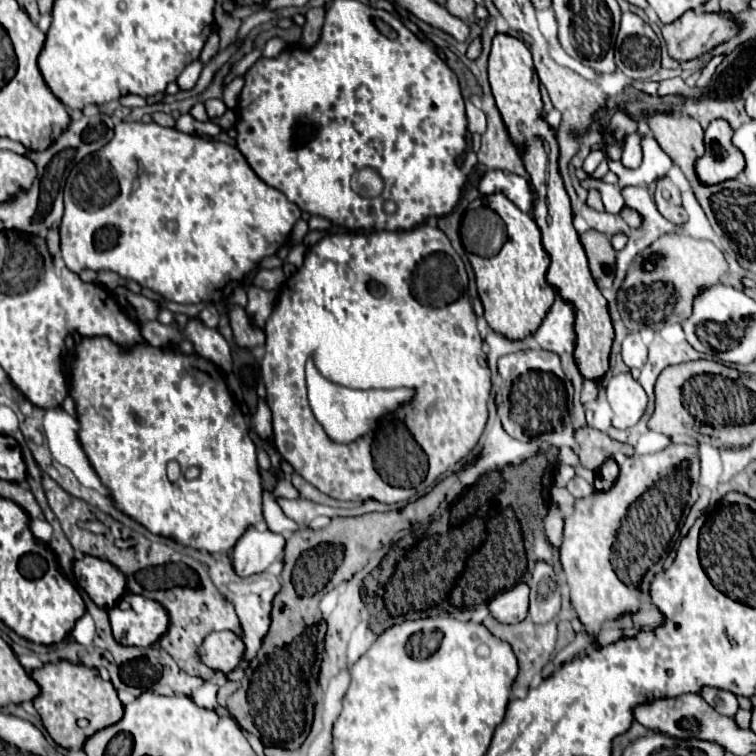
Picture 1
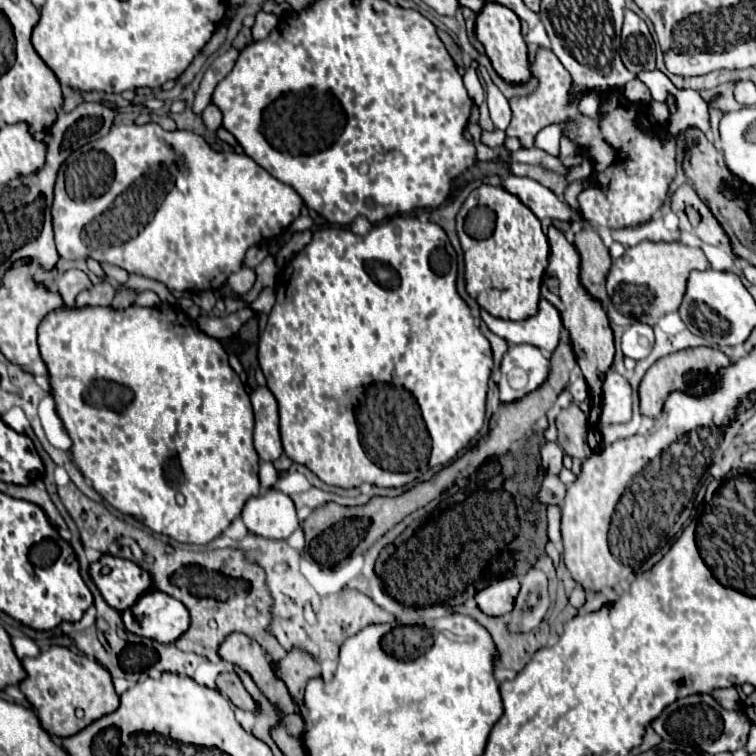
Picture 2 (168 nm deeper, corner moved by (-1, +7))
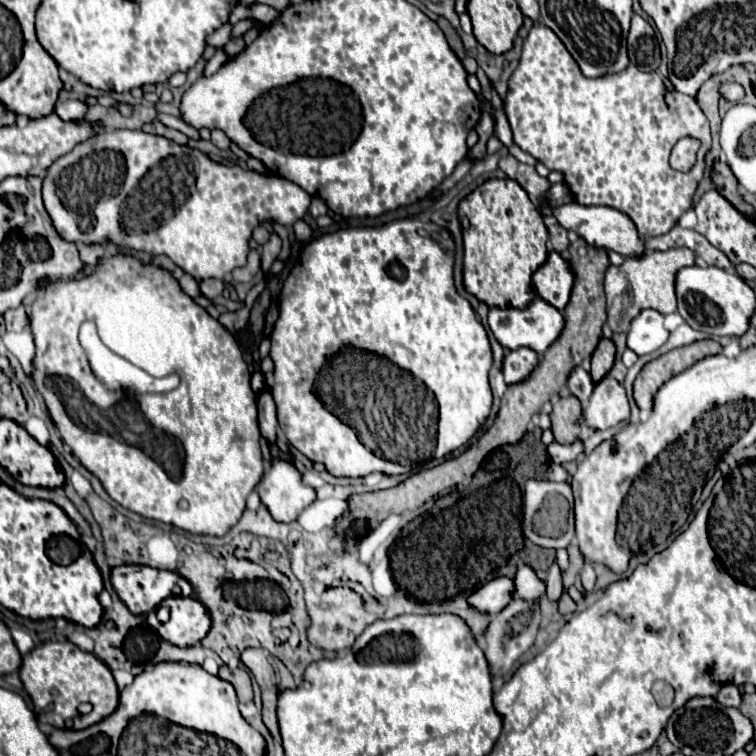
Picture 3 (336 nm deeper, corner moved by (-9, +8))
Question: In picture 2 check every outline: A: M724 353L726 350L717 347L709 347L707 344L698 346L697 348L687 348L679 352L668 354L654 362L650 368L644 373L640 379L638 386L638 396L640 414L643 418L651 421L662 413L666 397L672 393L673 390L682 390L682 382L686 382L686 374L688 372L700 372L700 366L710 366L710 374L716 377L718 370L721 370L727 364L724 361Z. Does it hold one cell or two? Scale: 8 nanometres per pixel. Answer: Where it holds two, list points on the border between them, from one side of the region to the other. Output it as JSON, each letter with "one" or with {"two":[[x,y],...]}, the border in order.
{"A":"one"}

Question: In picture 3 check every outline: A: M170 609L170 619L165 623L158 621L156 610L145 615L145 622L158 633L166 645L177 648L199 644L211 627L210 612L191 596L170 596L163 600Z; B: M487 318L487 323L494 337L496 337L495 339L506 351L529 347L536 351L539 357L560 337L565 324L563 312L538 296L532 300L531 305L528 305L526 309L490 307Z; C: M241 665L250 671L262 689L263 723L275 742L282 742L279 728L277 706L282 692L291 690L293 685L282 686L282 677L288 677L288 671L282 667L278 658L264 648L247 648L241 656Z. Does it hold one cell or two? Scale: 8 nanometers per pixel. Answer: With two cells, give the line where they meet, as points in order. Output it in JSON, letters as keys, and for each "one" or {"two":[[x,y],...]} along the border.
{"A":"one","B":"one","C":"one"}

